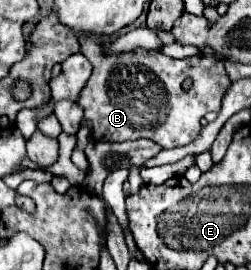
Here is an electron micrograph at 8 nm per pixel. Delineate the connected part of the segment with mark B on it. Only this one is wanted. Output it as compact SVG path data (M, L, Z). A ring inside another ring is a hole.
M80 37L80 49L94 65L94 71L80 91L78 105L84 111L84 125L88 125L94 141L128 141L128 139L152 139L164 149L192 143L200 135L200 119L220 109L230 79L224 65L208 55L194 55L184 59L172 59L162 53L136 49L122 55L104 57L100 45L90 37ZM192 77L192 89L184 91L180 83Z

